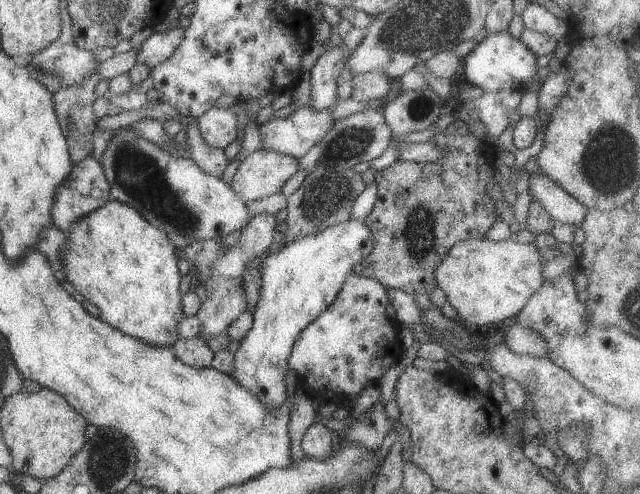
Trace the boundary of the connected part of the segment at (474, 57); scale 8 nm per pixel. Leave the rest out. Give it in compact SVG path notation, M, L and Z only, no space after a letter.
M508 30L486 33L482 41L463 59L460 78L464 83L480 87L484 91L510 88L520 88L525 91L531 86L538 86L536 60L537 56L522 42L521 38L512 37Z

